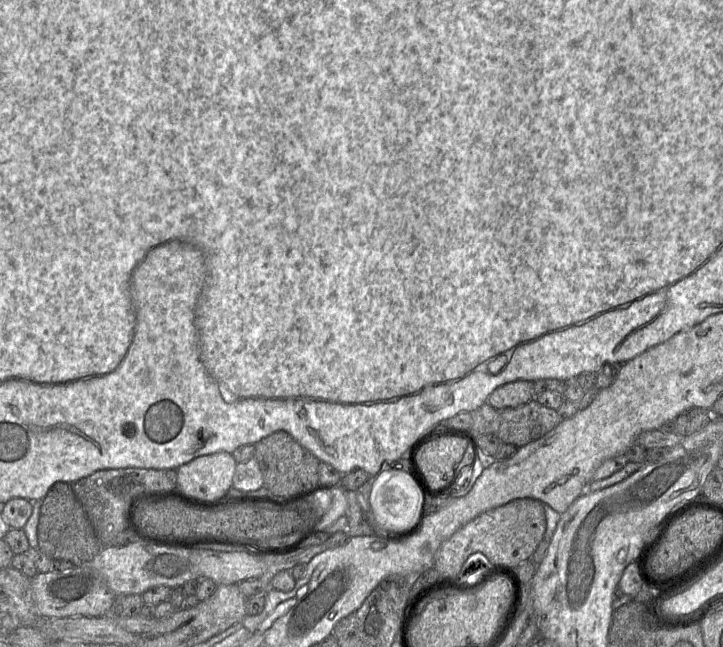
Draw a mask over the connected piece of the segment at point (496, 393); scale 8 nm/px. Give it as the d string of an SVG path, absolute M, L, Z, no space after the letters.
M515 380L497 387L488 397L487 402L501 411L505 408L518 407L535 399L535 387L532 381Z

